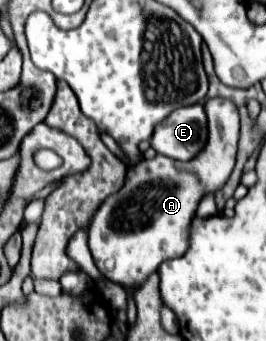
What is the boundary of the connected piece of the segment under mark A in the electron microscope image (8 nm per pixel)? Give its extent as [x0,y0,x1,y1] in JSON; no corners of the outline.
[88,98,240,290]

